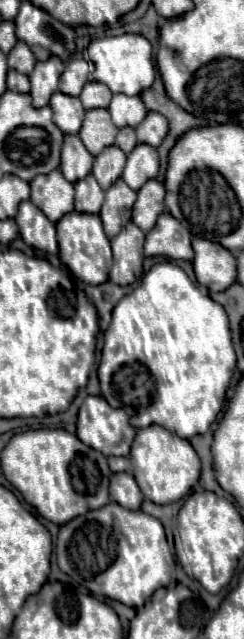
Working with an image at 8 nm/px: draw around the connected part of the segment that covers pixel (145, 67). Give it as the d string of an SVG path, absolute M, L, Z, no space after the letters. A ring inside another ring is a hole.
M120 34L120 36L92 40L88 46L88 56L96 66L96 70L92 72L92 80L104 82L112 92L136 96L142 90L150 88L154 82L156 72L154 72L154 64L152 64L152 46L144 36Z

